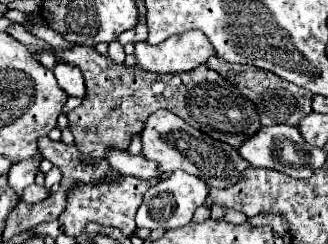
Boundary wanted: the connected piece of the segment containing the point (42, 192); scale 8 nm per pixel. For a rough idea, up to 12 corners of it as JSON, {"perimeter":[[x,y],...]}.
{"perimeter":[[30,185],[26,189],[26,203],[38,203],[48,197],[44,185]]}

